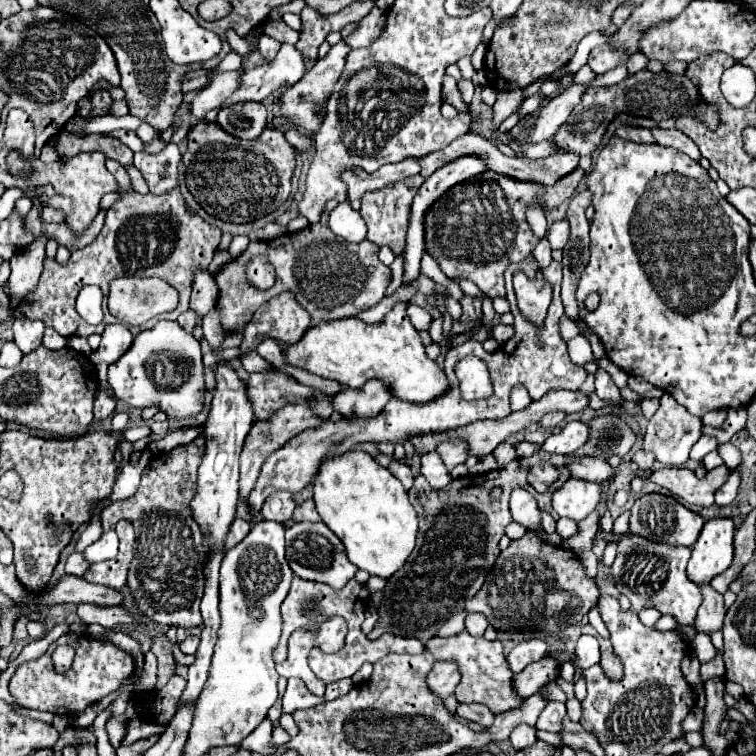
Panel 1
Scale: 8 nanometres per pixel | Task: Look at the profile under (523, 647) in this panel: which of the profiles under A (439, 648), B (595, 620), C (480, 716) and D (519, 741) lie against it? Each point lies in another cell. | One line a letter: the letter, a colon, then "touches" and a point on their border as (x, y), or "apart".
A: touches (508, 666)
B: apart
C: apart
D: apart

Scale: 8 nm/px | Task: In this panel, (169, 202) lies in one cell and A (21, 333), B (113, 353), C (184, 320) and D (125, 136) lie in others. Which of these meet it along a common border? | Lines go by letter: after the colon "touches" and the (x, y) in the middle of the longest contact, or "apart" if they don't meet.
A: touches (36, 319)
B: touches (107, 325)
C: touches (181, 313)
D: apart

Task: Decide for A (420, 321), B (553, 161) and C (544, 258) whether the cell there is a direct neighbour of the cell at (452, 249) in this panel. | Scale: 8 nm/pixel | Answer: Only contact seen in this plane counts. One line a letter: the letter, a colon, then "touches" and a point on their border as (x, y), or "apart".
A: apart
B: touches (535, 181)
C: touches (534, 248)

